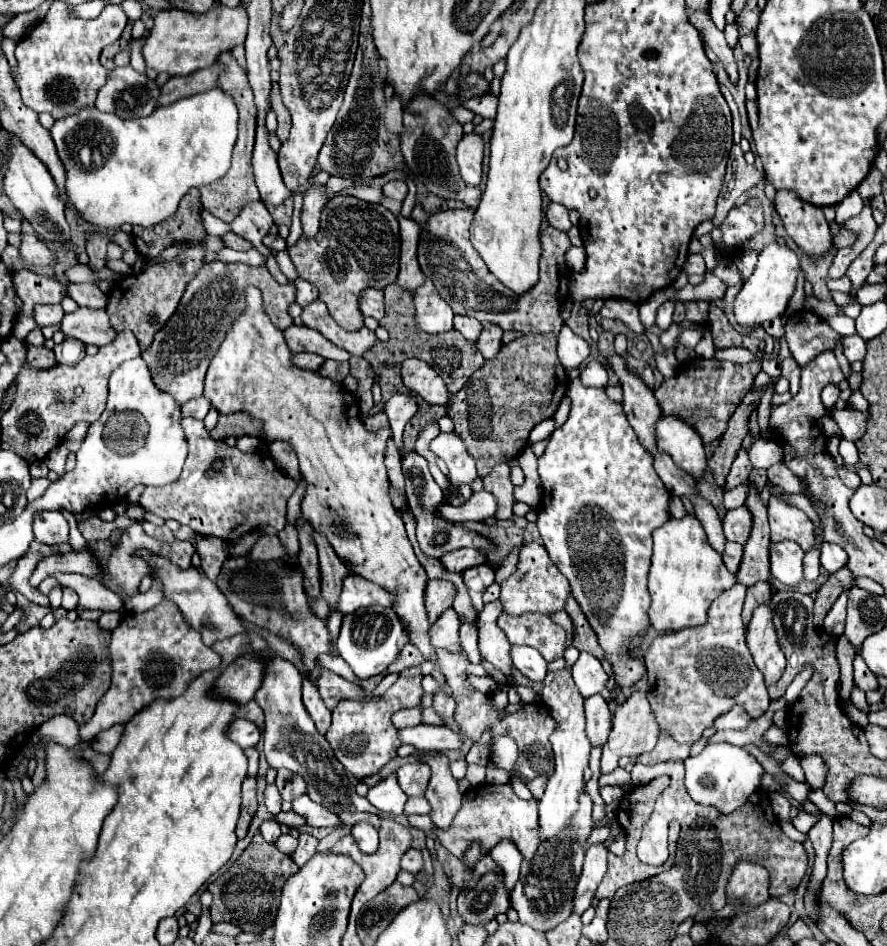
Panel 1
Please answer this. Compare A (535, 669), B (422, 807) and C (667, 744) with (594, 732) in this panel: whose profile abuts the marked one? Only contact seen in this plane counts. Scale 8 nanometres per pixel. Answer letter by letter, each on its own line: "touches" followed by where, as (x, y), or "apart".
A: apart
B: apart
C: apart

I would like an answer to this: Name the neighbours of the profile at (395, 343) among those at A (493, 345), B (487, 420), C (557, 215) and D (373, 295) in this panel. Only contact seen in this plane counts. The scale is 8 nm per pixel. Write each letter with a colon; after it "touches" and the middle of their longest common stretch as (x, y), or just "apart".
A: touches (479, 351)
B: touches (437, 373)
C: apart
D: touches (383, 305)

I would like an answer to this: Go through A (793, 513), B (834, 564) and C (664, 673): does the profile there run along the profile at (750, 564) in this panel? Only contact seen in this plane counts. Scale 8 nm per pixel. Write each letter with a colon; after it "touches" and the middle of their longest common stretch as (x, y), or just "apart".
A: touches (769, 524)
B: apart
C: touches (743, 583)

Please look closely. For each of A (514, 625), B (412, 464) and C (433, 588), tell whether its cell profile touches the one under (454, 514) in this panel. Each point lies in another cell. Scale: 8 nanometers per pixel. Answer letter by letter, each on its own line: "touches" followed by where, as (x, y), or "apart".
A: apart
B: touches (444, 517)
C: apart

